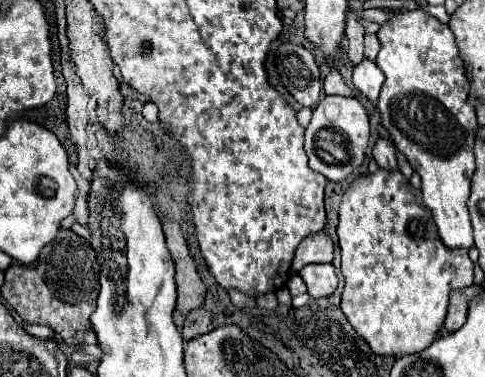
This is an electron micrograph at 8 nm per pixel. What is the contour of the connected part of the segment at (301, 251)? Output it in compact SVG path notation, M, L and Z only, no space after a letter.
M324 231L308 235L296 249L292 271L298 273L304 265L310 263L332 263L332 257L334 257L334 245Z

